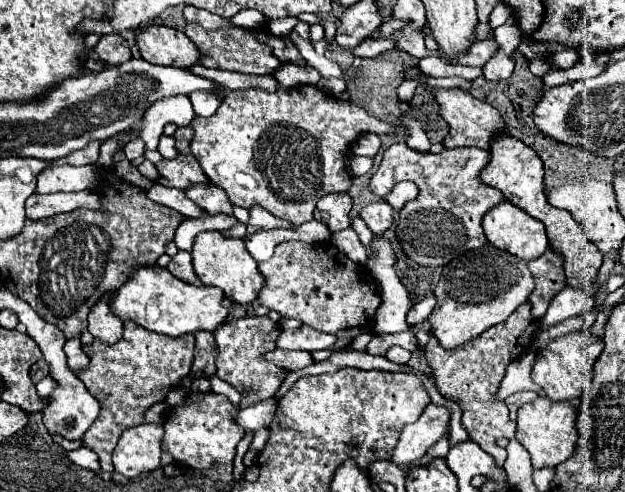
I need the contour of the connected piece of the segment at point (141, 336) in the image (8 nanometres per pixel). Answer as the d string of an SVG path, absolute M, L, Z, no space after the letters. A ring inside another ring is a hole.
M125 321L125 331L123 337L113 343L113 345L105 345L101 341L93 341L89 345L81 345L81 349L85 351L85 355L89 357L89 365L85 369L81 369L77 373L77 377L85 383L87 391L101 403L101 413L97 417L97 421L91 425L91 429L85 431L85 435L81 437L83 447L91 449L97 453L99 457L99 465L103 471L113 471L111 465L111 451L115 449L121 433L129 427L141 425L141 417L145 417L145 409L149 409L149 405L161 403L165 401L167 393L179 385L179 381L189 375L191 371L191 363L193 363L193 349L195 349L195 337L193 335L185 335L185 337L165 337L153 331L147 331L143 327L139 327L133 321Z

